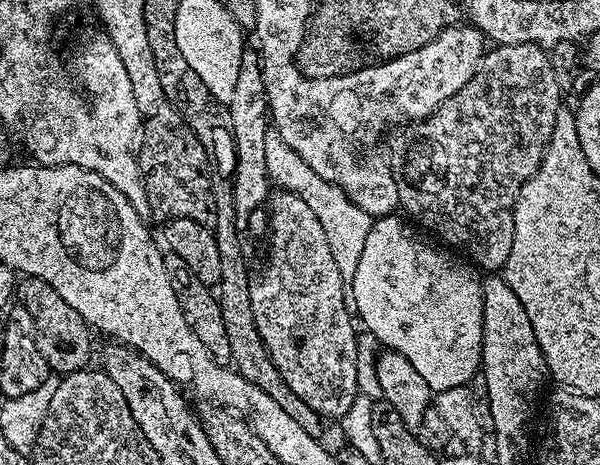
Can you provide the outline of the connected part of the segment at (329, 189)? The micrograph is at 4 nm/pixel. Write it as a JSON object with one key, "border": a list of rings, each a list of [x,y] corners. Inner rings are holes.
{"border":[[[270,131],[266,135],[266,167],[270,170],[281,190],[285,193],[298,195],[314,215],[318,215],[318,223],[322,223],[322,231],[326,231],[326,243],[330,243],[330,252],[338,263],[339,274],[346,283],[351,283],[358,272],[358,263],[362,259],[362,250],[366,248],[366,235],[370,235],[370,227],[374,218],[362,211],[334,183],[326,183],[280,138],[280,134]]]}

